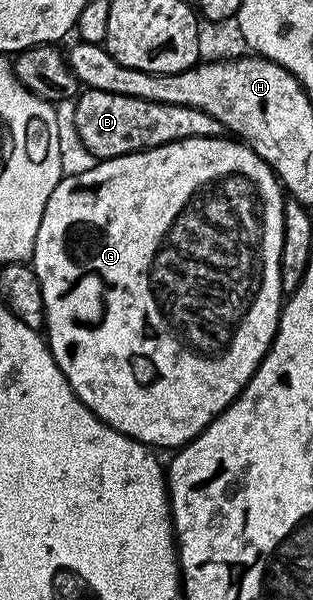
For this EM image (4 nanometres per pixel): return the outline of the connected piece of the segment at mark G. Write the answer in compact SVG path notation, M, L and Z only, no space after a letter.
M234 137L186 138L157 148L138 150L135 154L104 158L80 174L68 173L57 188L53 188L49 204L45 204L41 228L37 228L33 259L45 306L45 341L76 396L105 425L148 448L178 448L193 441L215 417L229 408L229 404L233 404L233 400L237 400L275 339L285 301L281 284L281 244L285 240L285 224L282 213L277 212L277 202L275 206L271 199L272 175L255 175L251 162L251 147Z

